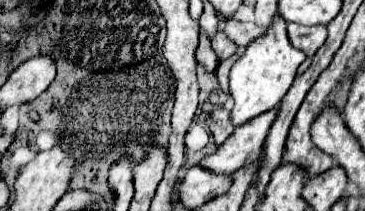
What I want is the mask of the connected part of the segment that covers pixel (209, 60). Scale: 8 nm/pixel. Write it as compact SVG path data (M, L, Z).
M200 31L200 45L198 45L198 61L208 69L208 71L216 71L220 59L214 53L214 49L210 47L210 39L204 31Z

